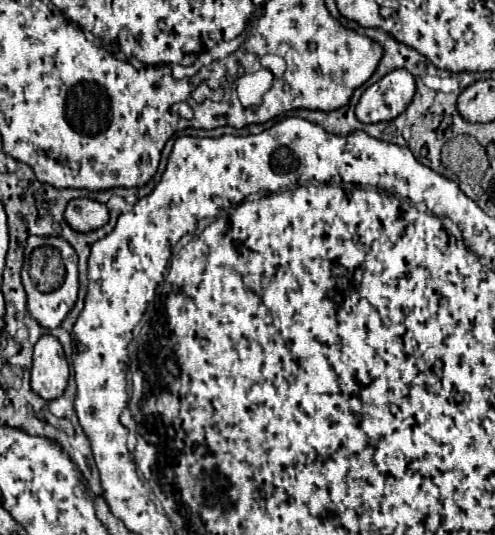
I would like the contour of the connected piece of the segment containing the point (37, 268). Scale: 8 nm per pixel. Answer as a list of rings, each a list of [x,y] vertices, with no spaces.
[[[30,237],[22,269],[22,285],[28,295],[28,311],[40,327],[56,329],[78,299],[78,257],[60,237]]]

